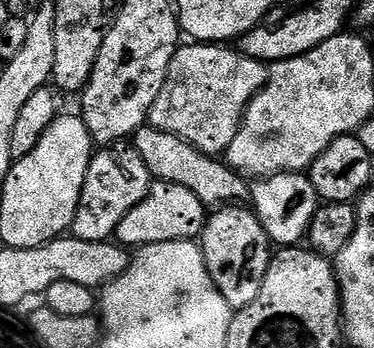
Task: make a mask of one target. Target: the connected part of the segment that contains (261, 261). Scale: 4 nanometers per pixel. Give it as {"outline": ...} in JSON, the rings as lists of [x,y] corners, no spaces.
{"outline":[[[229,204],[213,209],[207,215],[198,245],[204,253],[206,268],[218,292],[226,296],[226,304],[230,304],[233,311],[246,308],[246,304],[254,304],[258,292],[262,292],[262,280],[266,280],[274,253],[274,247],[268,241],[256,213],[244,204]]]}

